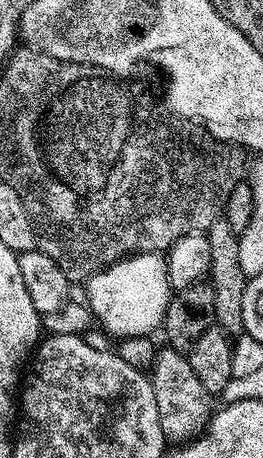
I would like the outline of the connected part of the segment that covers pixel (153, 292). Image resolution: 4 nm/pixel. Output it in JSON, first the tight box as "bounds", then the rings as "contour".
{"bounds":[86,252,174,338],"contour":[[[138,252],[110,264],[86,281],[86,303],[97,325],[101,324],[115,338],[146,336],[163,325],[164,315],[174,289],[168,281],[168,266],[159,252]]]}

